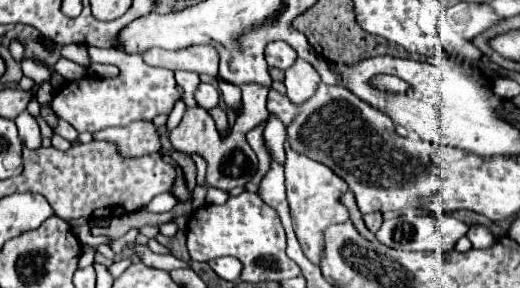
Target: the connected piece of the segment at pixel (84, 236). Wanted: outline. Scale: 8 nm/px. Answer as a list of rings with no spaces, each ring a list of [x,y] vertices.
[[[89,224],[78,227],[76,229],[74,229],[73,232],[75,233],[79,242],[82,245],[88,244],[88,245],[91,245],[91,246],[97,246],[99,244],[111,245],[113,243],[113,241],[109,241],[105,236],[93,236],[90,233]]]

